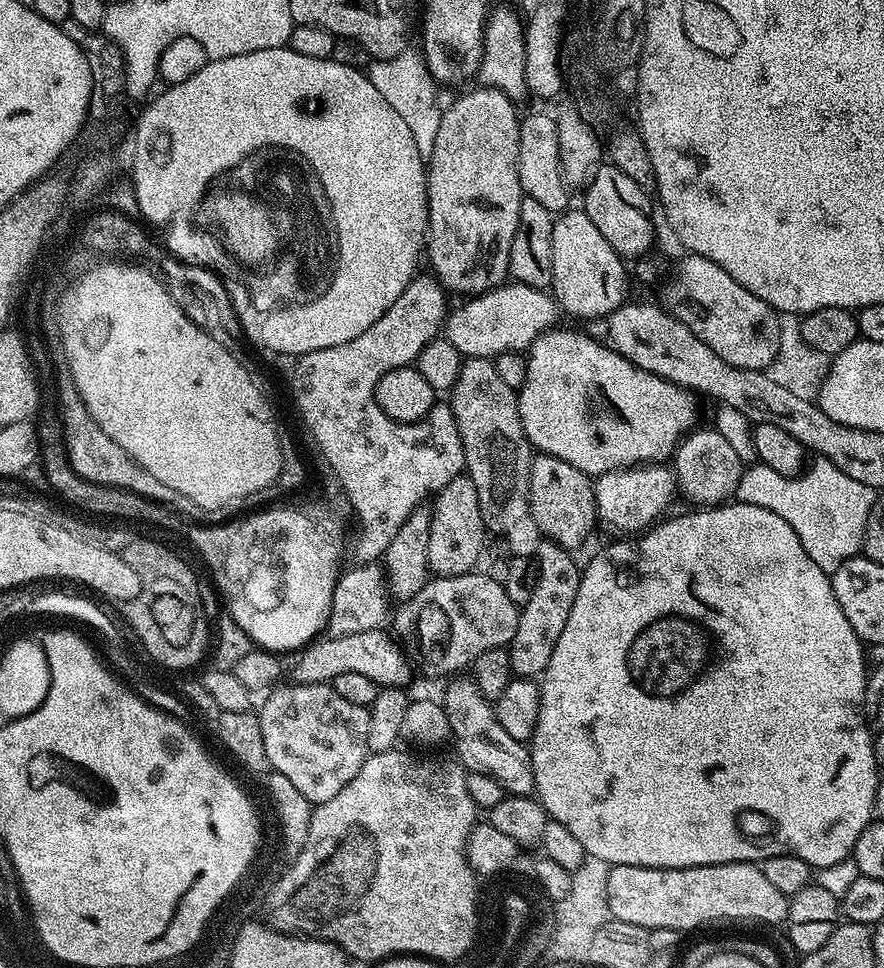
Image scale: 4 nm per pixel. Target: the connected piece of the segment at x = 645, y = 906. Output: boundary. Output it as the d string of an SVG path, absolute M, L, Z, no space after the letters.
M730 862L729 864L711 864L710 866L694 866L693 868L643 868L642 866L622 866L621 864L612 866L609 870L609 881L607 883L609 914L613 920L630 922L634 926L643 928L669 928L681 934L687 934L691 928L700 928L703 924L708 924L711 920L761 920L764 924L783 925L788 919L788 901L789 897L782 894L766 878L763 867L757 866L752 862Z

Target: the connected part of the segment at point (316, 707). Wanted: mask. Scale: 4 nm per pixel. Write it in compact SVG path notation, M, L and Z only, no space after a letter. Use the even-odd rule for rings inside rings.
M331 683L279 685L258 708L269 767L286 778L314 806L348 785L369 755L369 712L338 694Z

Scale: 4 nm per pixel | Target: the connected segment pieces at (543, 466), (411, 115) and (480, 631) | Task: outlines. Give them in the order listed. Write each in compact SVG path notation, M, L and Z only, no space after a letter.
M533 455L530 466L528 515L531 523L536 523L541 537L561 544L569 550L576 550L576 547L591 534L592 527L597 527L598 524L593 477L578 470L578 466L570 466L570 462L562 462L562 458Z
M405 50L394 58L385 60L373 59L367 65L366 75L370 82L374 82L374 90L390 102L390 106L402 117L402 122L410 126L410 134L414 134L414 142L418 145L418 154L426 161L430 154L434 154L434 138L438 135L438 122L441 109L436 108L436 91L438 85L428 75L428 67L423 55L419 51Z
M473 570L462 574L461 576L436 576L429 579L428 583L422 586L422 590L418 591L418 594L408 600L407 602L399 605L400 613L396 616L396 628L404 636L413 636L416 639L416 652L420 655L420 660L424 663L424 672L428 676L448 676L453 674L460 674L460 672L467 669L471 664L478 659L482 654L486 654L486 650L494 650L495 648L507 649L511 645L514 638L514 630L518 630L518 618L520 617L520 608L514 603L510 602L510 594L506 594L503 583L499 579L496 580L492 576L483 576L480 570Z

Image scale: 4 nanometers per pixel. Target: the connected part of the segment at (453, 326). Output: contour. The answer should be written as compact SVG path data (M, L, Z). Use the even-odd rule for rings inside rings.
M505 282L499 288L465 299L451 309L445 320L442 335L454 342L465 358L492 360L507 352L523 353L544 332L557 323L558 305L543 288L531 288L525 284Z

